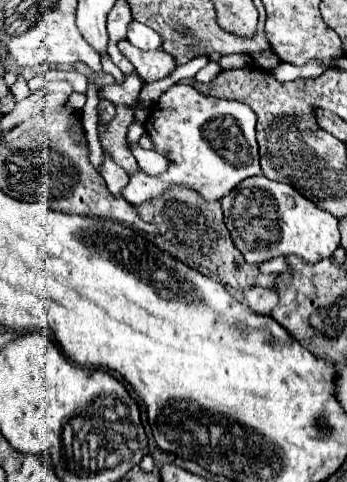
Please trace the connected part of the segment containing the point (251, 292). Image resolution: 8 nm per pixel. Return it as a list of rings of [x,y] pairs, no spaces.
[[[262,286],[248,288],[244,292],[244,298],[248,306],[258,314],[270,314],[270,310],[274,310],[274,306],[278,304],[278,294],[274,294],[272,288],[262,288]]]

